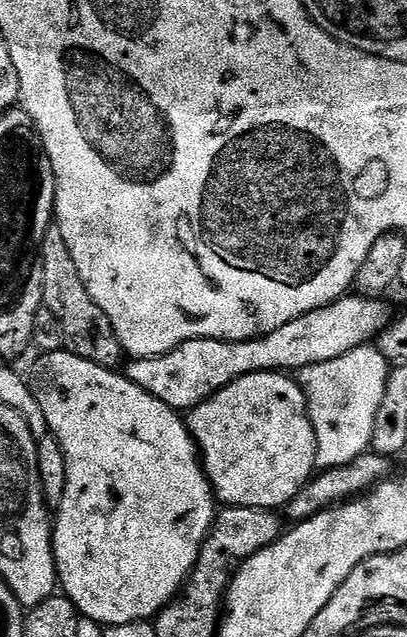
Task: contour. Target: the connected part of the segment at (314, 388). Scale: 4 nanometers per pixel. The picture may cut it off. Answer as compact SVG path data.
M352 354L324 364L310 364L298 373L299 387L307 395L307 413L310 414L315 427L315 441L319 447L315 451L315 463L320 469L345 466L371 447L373 426L377 422L377 410L381 406L381 398L385 398L389 361L378 354L363 355Z

